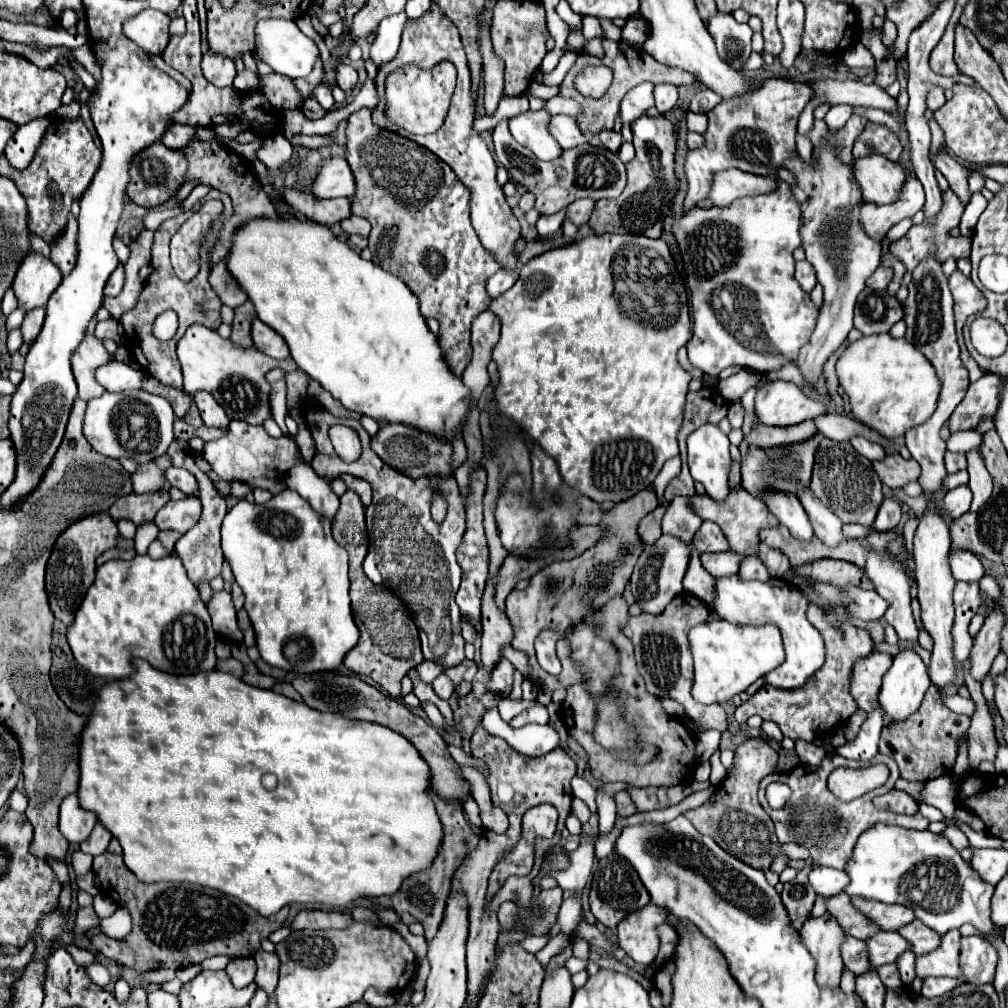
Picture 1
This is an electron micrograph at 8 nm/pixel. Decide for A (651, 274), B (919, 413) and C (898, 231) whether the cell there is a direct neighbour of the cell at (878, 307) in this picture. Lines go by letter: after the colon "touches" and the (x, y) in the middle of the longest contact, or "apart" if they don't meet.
A: apart
B: touches (875, 334)
C: apart

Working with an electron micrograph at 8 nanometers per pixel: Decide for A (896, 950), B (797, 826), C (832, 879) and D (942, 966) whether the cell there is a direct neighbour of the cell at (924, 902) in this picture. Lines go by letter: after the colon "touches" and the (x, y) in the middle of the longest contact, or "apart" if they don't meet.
A: apart
B: touches (864, 832)
C: touches (849, 879)
D: touches (950, 929)

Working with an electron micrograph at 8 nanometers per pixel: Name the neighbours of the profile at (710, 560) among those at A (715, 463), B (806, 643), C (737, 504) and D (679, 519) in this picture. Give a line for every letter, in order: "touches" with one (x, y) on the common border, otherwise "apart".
A: apart
B: touches (726, 576)
C: touches (736, 552)
D: apart

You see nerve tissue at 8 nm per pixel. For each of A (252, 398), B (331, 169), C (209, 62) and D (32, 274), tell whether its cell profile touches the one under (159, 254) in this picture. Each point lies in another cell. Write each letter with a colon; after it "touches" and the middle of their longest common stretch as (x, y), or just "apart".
A: touches (178, 342)
B: apart
C: apart
D: apart

